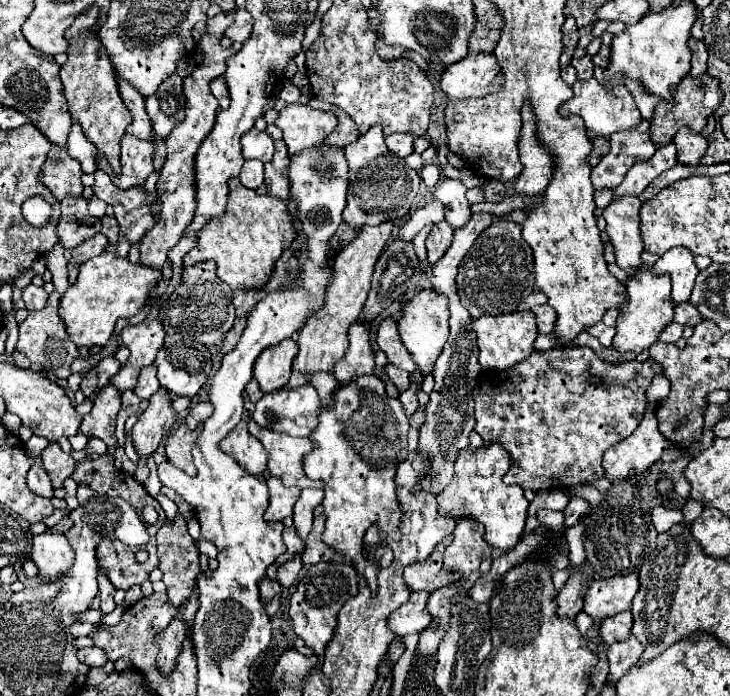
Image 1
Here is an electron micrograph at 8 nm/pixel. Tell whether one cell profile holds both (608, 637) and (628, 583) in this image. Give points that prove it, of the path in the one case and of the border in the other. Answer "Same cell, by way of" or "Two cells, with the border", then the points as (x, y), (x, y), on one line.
Two cells, with the border (603, 620), (607, 619), (608, 617), (614, 617), (614, 615), (617, 615), (618, 613), (623, 613), (624, 611), (631, 610)

